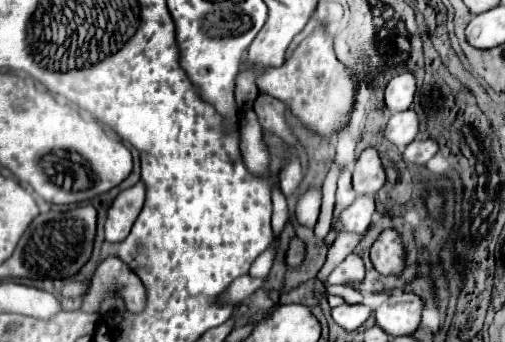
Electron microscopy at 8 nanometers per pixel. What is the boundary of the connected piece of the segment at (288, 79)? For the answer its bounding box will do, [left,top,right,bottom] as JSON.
[255,23,353,137]

